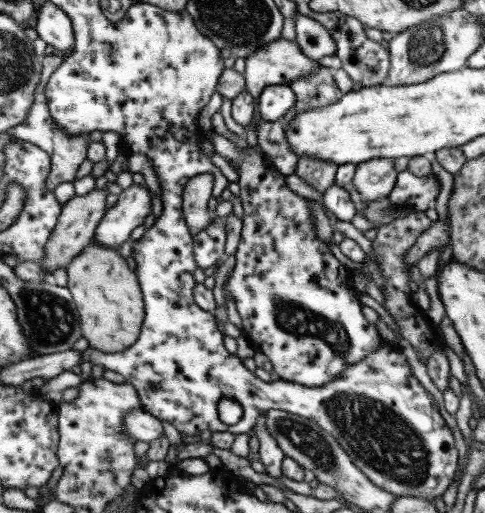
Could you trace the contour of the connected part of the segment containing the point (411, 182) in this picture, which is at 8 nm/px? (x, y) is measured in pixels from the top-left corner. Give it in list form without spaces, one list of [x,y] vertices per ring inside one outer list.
[[[405,169],[397,174],[392,191],[378,200],[363,201],[362,216],[374,222],[374,228],[386,226],[410,212],[425,211],[436,200],[442,184],[435,175],[416,176]]]

